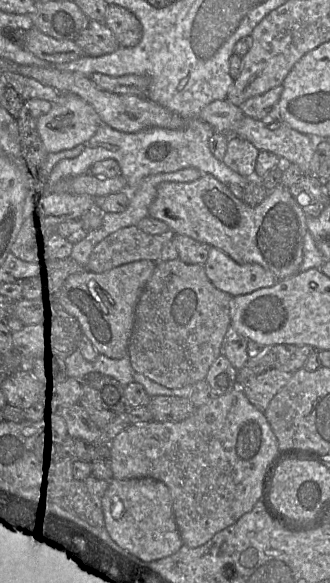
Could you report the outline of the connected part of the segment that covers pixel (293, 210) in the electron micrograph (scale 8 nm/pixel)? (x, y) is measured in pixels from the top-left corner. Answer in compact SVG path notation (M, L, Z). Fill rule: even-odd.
M290 164L283 171L281 182L272 191L268 191L265 199L255 207L250 207L237 199L226 184L211 174L202 174L199 179L190 183L163 182L157 187L156 198L149 208L148 216L165 222L171 233L186 235L223 251L238 264L259 264L281 281L297 274L303 262L304 237L308 232L308 218L289 191L289 188L302 175L304 174L297 165Z

